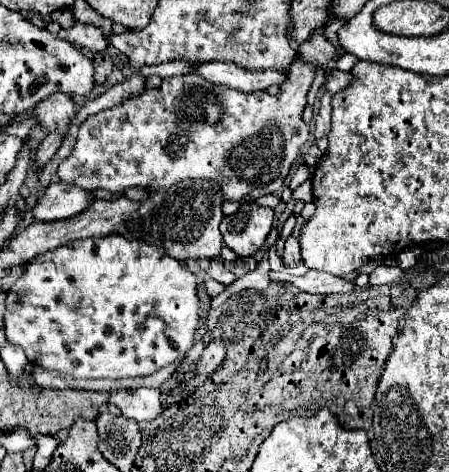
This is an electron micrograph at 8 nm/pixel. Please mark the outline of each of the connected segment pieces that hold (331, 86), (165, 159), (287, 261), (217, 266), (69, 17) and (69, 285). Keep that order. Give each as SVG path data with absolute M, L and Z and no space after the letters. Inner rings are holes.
M336 69L336 71L330 71L326 75L322 89L328 91L328 93L338 93L338 91L342 91L348 85L348 81L350 81L350 73L344 73L344 71Z
M326 25L314 29L310 41L304 41L298 47L302 57L292 63L290 75L280 85L280 95L276 97L268 95L266 91L238 93L236 89L210 85L208 81L202 81L202 77L188 73L162 79L160 89L146 89L140 97L128 99L118 107L88 117L80 125L76 147L72 149L70 157L58 167L60 179L86 191L106 189L116 195L124 195L124 191L130 187L142 187L146 191L166 191L168 187L184 179L214 181L224 201L256 201L258 197L278 193L284 185L290 165L300 155L302 145L310 135L310 127L302 121L302 111L306 107L306 95L314 81L314 75L320 67L326 69L328 63L338 55L338 47L334 47L324 33ZM204 105L220 107L222 115L216 123L208 123Z
M290 235L286 239L286 245L284 245L284 253L282 253L282 261L285 266L293 267L299 264L301 257L300 245L298 241Z
M218 257L218 259L210 259L210 263L208 263L208 271L206 271L212 279L216 279L216 281L220 281L220 283L224 283L224 285L230 285L234 279L236 279L236 275L226 267L226 263Z
M64 7L64 9L54 11L50 17L52 17L52 21L56 21L60 27L72 27L72 25L76 23L76 19L74 19L70 7Z
M110 233L104 237L88 237L82 241L72 241L66 245L56 247L54 251L44 253L42 257L34 257L30 263L26 263L26 269L22 277L10 287L6 297L6 309L4 309L4 331L10 345L18 345L24 349L28 361L32 365L44 367L48 371L58 371L62 377L70 375L74 379L126 379L126 377L146 377L154 371L160 371L162 367L182 359L194 345L194 337L200 331L202 325L200 317L200 299L198 299L198 277L184 269L178 259L166 255L164 249L148 245L144 241L132 241L118 233Z

